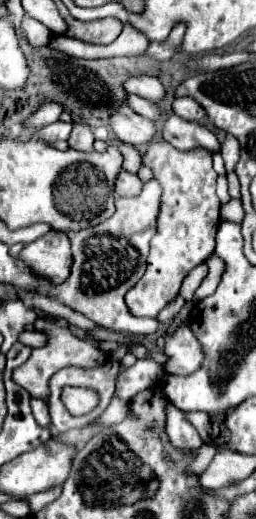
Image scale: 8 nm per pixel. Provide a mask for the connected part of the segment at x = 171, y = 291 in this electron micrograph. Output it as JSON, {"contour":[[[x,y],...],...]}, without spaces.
{"contour":[[[164,140],[150,142],[142,154],[142,162],[160,182],[162,198],[156,218],[156,234],[150,242],[150,254],[146,260],[146,272],[126,294],[126,306],[134,316],[156,318],[162,308],[178,296],[182,278],[214,252],[220,214],[220,200],[216,196],[218,174],[212,168],[212,154],[208,150],[192,148],[180,152]]]}

